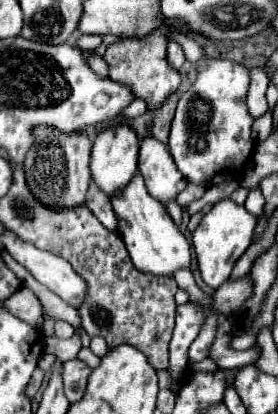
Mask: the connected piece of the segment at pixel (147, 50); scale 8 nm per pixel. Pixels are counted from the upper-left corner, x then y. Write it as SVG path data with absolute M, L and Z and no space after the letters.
M153 33L153 37L145 37L145 41L137 39L125 39L119 43L113 43L105 51L105 63L109 65L109 77L113 81L119 81L123 85L129 85L135 93L135 97L145 99L149 109L161 107L161 103L177 91L181 77L175 67L167 61L167 37L163 33Z

